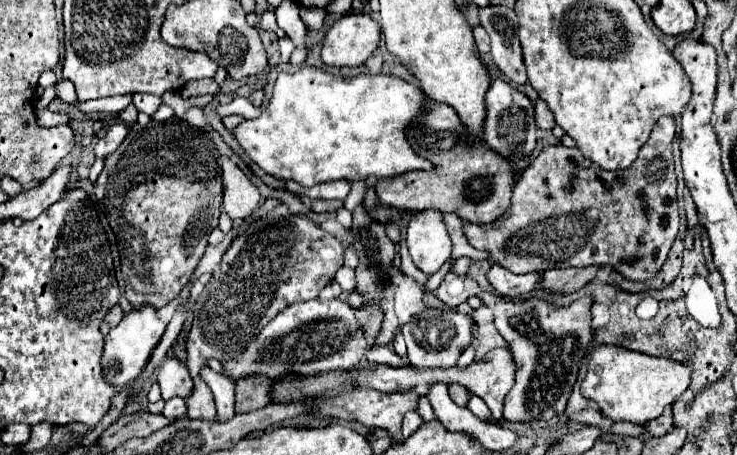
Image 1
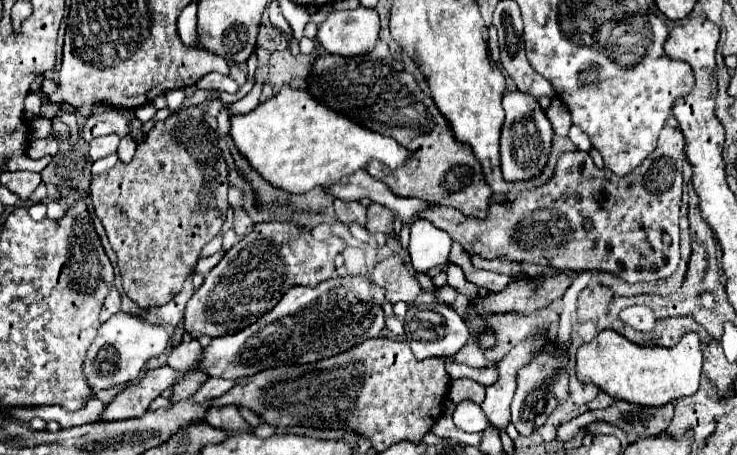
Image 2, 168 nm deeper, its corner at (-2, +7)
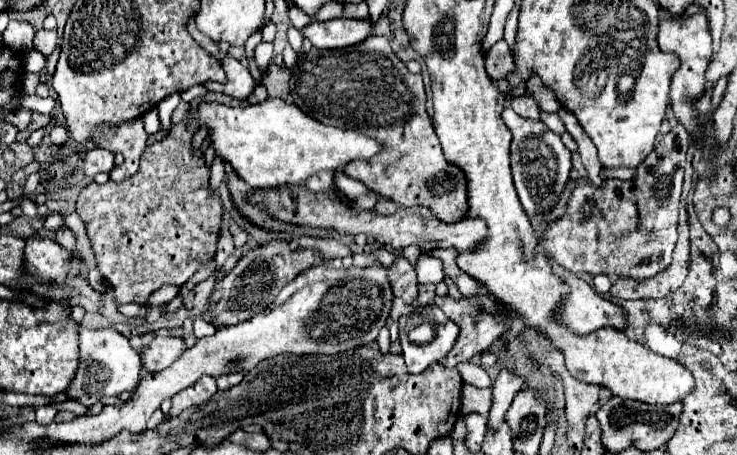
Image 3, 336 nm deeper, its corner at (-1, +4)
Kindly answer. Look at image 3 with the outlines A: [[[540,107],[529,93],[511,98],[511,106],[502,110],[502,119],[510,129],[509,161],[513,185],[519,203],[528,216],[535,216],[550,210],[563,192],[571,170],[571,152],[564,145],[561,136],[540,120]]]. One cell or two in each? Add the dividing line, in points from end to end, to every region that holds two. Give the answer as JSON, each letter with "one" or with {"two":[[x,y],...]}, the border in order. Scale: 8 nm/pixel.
{"A":{"two":[[510,107],[521,116],[538,118]]}}

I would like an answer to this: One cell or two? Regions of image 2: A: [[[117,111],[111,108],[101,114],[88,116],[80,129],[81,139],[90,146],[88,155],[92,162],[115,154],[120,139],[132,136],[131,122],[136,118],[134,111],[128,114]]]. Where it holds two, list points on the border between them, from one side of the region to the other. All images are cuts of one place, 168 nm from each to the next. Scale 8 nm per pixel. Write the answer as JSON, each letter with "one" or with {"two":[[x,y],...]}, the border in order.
{"A":{"two":[[120,138],[114,133],[108,133],[94,137],[88,142]]}}

